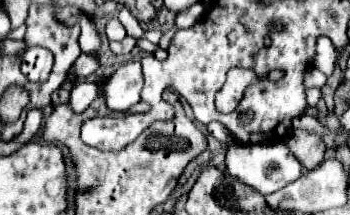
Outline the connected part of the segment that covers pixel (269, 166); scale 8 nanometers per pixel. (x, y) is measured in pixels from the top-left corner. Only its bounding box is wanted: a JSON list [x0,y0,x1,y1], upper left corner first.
[225,141,303,195]

